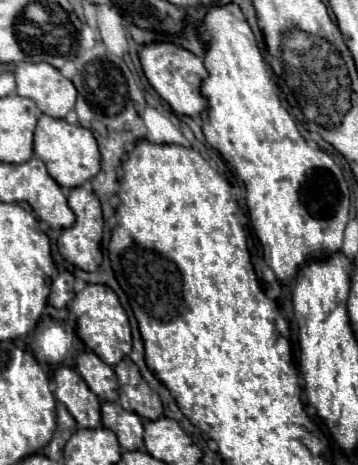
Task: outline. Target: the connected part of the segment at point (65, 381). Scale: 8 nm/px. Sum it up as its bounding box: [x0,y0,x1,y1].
[54,367,100,427]

